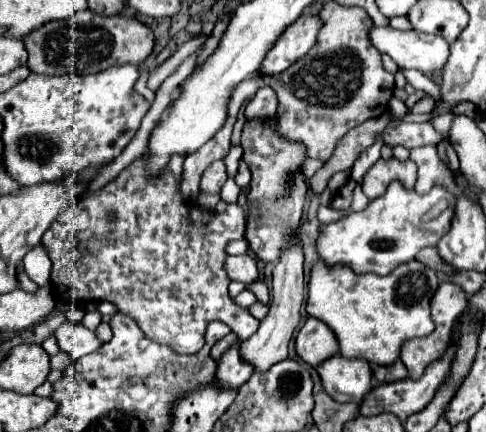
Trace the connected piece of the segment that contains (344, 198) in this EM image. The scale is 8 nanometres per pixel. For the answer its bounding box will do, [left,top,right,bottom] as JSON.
[330,177,358,211]

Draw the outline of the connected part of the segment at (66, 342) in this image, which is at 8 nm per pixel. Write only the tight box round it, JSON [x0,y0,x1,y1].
[54,321,102,359]

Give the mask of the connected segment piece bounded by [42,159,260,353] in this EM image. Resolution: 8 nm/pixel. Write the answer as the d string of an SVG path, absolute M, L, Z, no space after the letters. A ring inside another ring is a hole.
M172 159L172 171L164 175L164 179L144 179L144 171L132 163L126 167L112 183L102 187L98 193L84 197L78 205L64 211L56 223L44 233L42 243L48 247L48 255L52 259L52 289L56 299L64 301L64 289L68 291L68 299L72 301L112 301L122 313L132 315L140 329L156 343L172 347L176 353L194 353L204 345L204 329L208 321L222 321L240 339L248 339L256 333L260 321L254 319L248 309L238 307L228 293L230 279L224 275L224 255L226 243L232 239L242 239L246 229L246 215L240 205L228 205L224 213L210 213L192 203L192 207L184 207L184 203L176 203L176 179L180 179L184 159ZM108 207L116 207L116 215L120 215L120 223L116 227L104 227L104 215L108 215ZM80 239L92 239L92 259L80 259L76 255L76 243Z

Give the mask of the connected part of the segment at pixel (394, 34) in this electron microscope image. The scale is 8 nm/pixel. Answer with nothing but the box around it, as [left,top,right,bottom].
[370,27,450,73]

